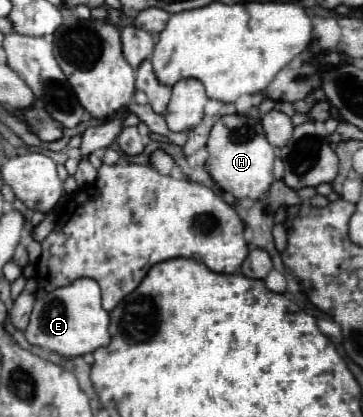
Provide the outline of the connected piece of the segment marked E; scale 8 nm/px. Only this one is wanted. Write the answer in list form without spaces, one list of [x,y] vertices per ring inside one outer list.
[[[77,279],[71,285],[39,293],[25,337],[31,345],[45,347],[63,357],[79,357],[109,345],[109,315],[101,307],[101,293],[95,279]]]

